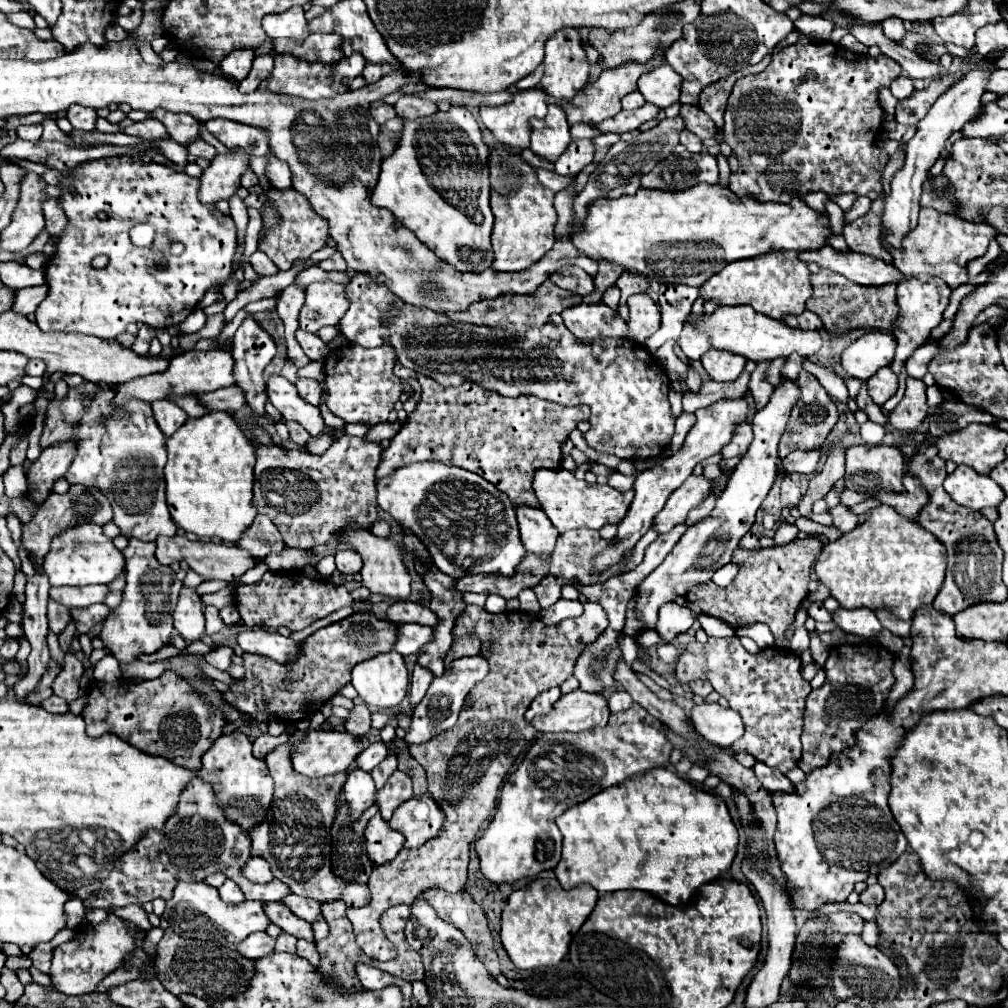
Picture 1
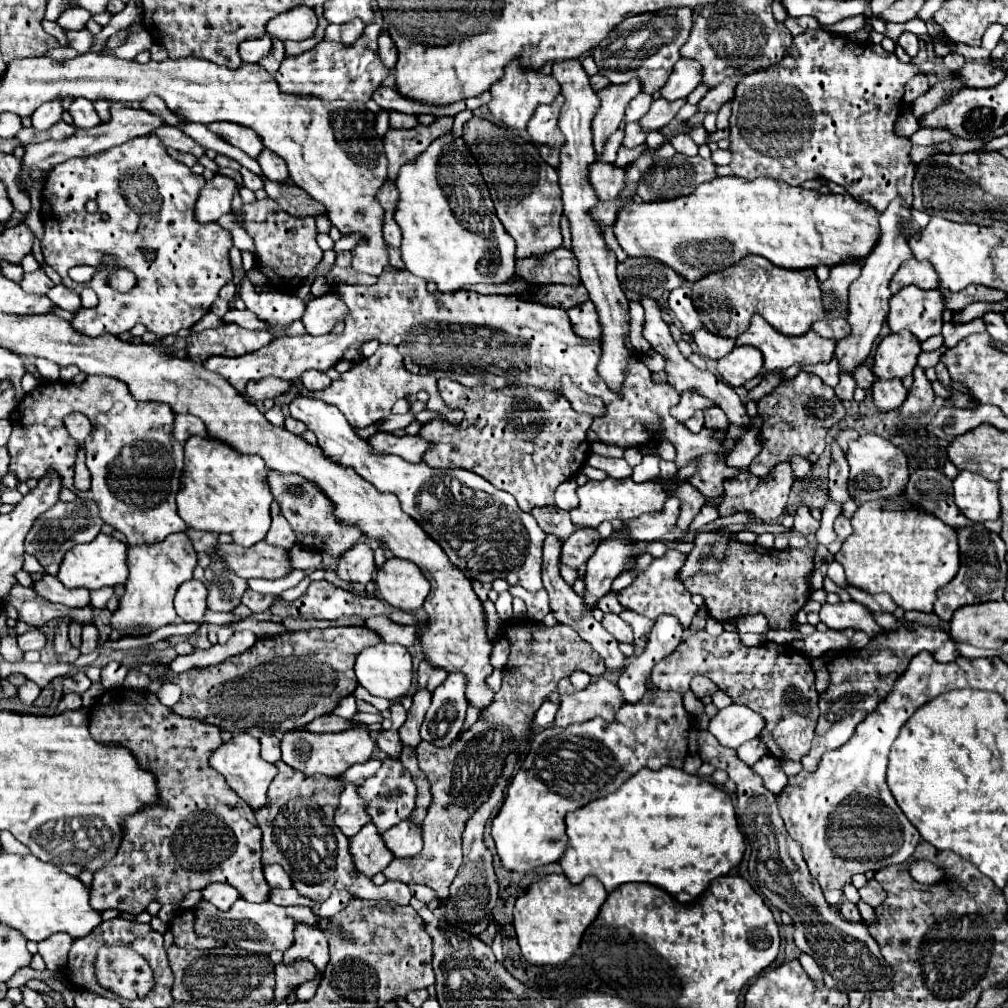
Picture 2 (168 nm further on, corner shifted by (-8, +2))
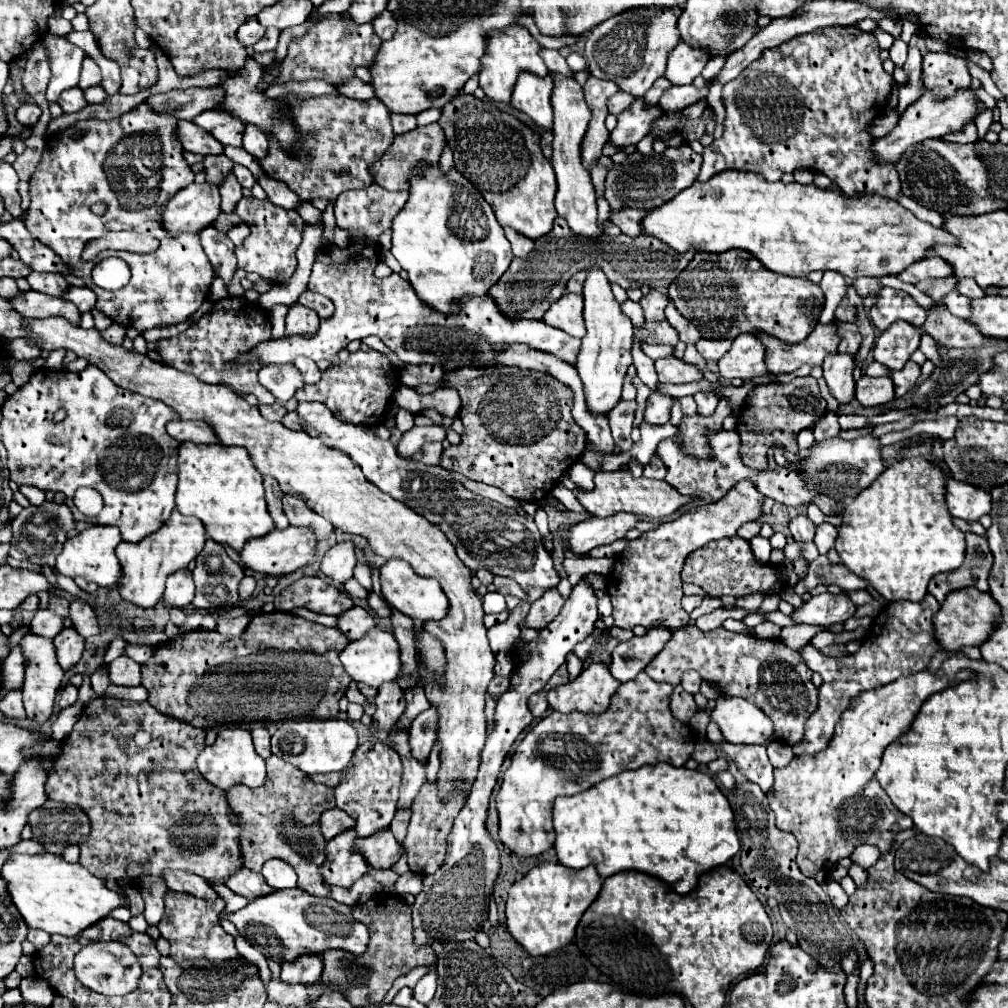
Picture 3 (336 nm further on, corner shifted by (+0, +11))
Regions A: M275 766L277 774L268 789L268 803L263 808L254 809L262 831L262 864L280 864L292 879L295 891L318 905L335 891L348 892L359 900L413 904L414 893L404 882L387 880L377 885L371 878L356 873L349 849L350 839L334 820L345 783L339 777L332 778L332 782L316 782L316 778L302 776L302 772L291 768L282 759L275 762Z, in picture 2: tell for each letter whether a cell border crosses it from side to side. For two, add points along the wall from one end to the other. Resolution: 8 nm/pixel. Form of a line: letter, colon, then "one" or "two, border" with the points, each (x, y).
A: one

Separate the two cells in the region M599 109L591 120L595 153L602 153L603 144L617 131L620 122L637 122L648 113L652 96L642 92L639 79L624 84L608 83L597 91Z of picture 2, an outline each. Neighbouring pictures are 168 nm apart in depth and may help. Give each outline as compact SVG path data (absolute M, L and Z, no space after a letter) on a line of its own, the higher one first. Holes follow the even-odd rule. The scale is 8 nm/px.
M632 79L624 84L608 83L597 91L599 109L591 120L595 153L602 153L607 136L617 131L625 118L626 107L639 92L642 92L639 79Z
M639 92L628 104L628 107L626 107L625 118L623 120L626 123L639 121L640 118L643 118L648 113L651 102L653 102L653 99L649 93Z

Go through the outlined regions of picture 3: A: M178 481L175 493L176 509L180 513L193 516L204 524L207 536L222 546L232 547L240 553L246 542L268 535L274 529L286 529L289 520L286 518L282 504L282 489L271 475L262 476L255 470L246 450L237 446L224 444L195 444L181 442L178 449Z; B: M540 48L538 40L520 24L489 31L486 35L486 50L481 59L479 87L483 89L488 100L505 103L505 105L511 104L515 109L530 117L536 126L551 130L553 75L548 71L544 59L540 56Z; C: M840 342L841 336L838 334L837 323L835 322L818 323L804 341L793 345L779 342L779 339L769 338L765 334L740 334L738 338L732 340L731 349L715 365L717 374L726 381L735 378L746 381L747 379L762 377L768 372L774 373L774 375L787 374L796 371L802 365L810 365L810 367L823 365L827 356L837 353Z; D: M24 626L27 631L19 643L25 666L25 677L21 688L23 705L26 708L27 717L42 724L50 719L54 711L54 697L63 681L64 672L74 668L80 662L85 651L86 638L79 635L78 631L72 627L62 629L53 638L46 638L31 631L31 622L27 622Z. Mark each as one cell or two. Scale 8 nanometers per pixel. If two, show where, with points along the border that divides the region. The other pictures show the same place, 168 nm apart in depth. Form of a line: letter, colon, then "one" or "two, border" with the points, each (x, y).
A: two, border (263, 476), (262, 486), (266, 508), (276, 528)
B: two, border (548, 72), (539, 76), (529, 70), (523, 70), (513, 85), (511, 103)
C: two, border (757, 335), (766, 351), (764, 360), (768, 371)
D: two, border (53, 638), (52, 642), (56, 653), (56, 660), (64, 671)

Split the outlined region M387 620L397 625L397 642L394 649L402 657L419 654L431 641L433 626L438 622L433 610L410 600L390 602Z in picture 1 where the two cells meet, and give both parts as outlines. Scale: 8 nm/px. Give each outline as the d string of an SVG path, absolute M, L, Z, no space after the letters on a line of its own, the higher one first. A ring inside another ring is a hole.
M410 600L390 602L387 609L387 620L396 625L414 623L430 627L436 626L438 622L433 610Z
M414 623L397 625L397 642L395 642L394 649L402 657L419 654L432 637L433 627Z

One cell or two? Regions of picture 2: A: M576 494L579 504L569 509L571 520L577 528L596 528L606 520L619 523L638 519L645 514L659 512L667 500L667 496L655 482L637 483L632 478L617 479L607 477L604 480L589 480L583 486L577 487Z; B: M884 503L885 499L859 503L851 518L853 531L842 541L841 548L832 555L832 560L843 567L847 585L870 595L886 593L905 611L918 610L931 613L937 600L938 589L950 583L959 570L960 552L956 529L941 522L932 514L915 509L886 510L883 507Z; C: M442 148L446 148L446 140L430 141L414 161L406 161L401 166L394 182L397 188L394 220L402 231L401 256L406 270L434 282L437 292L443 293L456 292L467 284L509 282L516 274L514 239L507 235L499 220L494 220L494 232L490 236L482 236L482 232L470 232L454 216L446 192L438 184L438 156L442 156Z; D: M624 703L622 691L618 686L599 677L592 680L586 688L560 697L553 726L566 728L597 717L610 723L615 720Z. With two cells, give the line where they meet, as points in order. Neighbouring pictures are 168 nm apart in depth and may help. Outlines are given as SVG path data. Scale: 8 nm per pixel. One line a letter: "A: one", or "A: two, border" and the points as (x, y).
A: one
B: one
C: one
D: one

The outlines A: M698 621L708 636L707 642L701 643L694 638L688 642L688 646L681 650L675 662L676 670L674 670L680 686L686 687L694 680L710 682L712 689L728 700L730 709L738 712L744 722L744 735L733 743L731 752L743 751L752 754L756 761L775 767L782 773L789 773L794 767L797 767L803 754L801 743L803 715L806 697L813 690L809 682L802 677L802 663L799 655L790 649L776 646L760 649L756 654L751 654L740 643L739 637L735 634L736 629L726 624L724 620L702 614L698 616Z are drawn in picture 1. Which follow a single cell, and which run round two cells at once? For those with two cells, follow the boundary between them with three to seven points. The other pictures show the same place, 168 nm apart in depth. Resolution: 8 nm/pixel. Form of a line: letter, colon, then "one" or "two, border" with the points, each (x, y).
A: two, border (735, 636), (721, 637), (708, 637)

